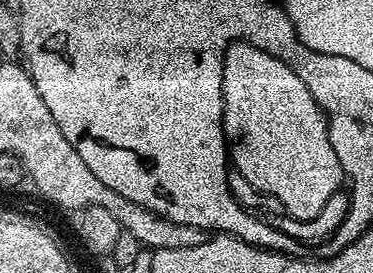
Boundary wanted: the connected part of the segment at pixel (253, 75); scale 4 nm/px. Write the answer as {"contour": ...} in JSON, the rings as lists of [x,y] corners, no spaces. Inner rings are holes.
{"contour":[[[232,41],[224,48],[219,80],[223,99],[223,131],[231,147],[234,170],[245,178],[254,192],[257,190],[275,198],[291,218],[303,223],[316,222],[330,196],[340,192],[344,186],[345,175],[333,150],[329,119],[313,99],[312,92],[282,59],[253,47],[248,41]]]}

